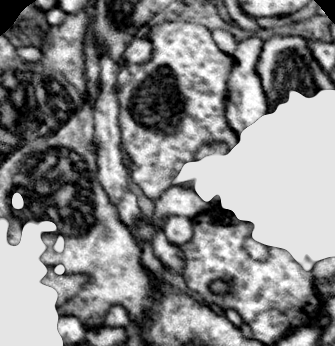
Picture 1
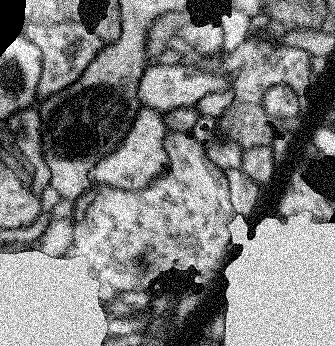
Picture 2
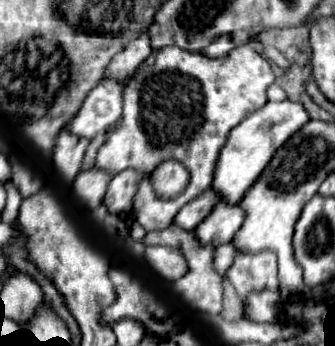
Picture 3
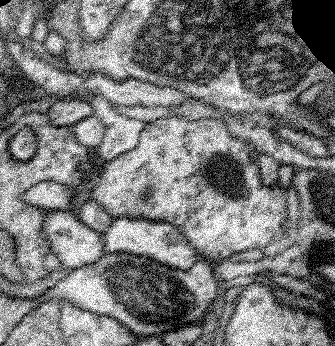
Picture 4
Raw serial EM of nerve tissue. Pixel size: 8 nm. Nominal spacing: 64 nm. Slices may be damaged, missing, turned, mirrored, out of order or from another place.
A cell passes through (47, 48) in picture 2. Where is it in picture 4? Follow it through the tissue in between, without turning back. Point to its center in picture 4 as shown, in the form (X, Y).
(91, 337)

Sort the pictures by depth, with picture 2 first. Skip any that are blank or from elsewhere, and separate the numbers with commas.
2, 4, 1, 3

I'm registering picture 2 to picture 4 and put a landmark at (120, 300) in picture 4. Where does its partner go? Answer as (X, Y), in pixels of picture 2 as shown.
(84, 95)

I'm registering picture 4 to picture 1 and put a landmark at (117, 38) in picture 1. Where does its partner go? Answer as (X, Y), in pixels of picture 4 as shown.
(292, 169)

